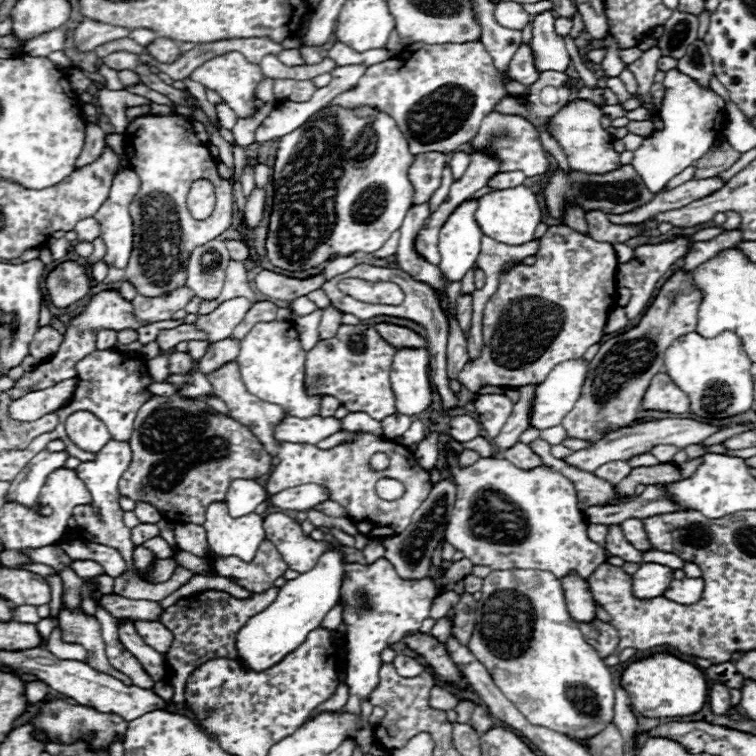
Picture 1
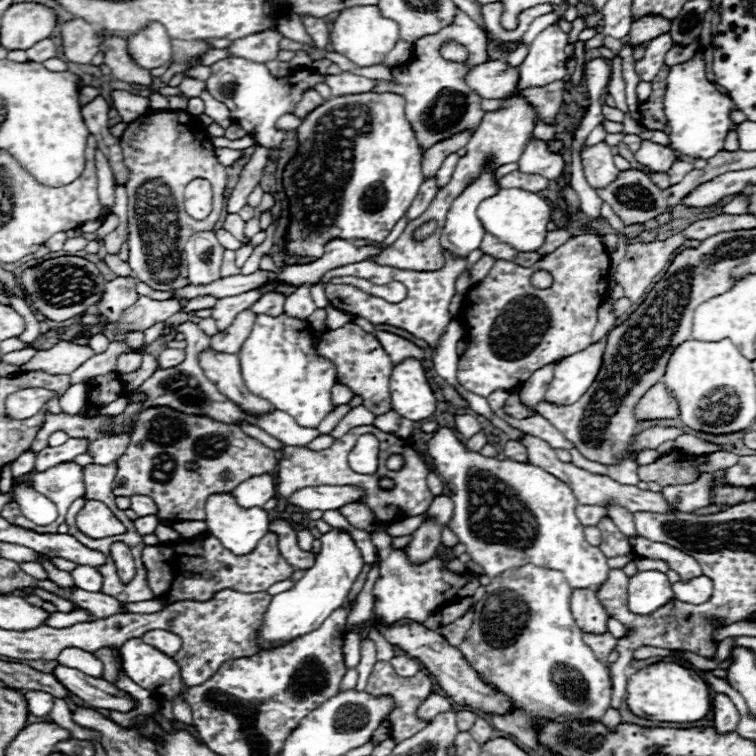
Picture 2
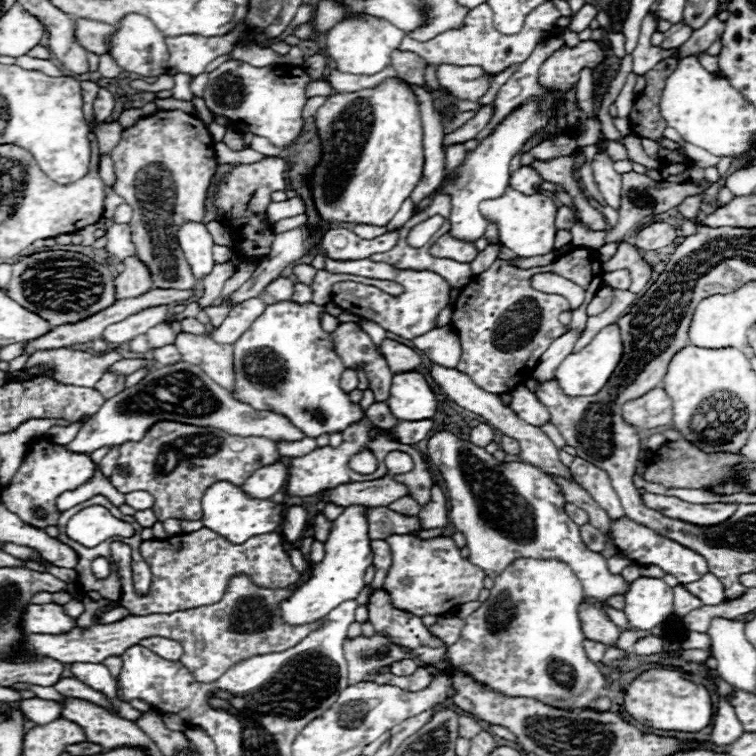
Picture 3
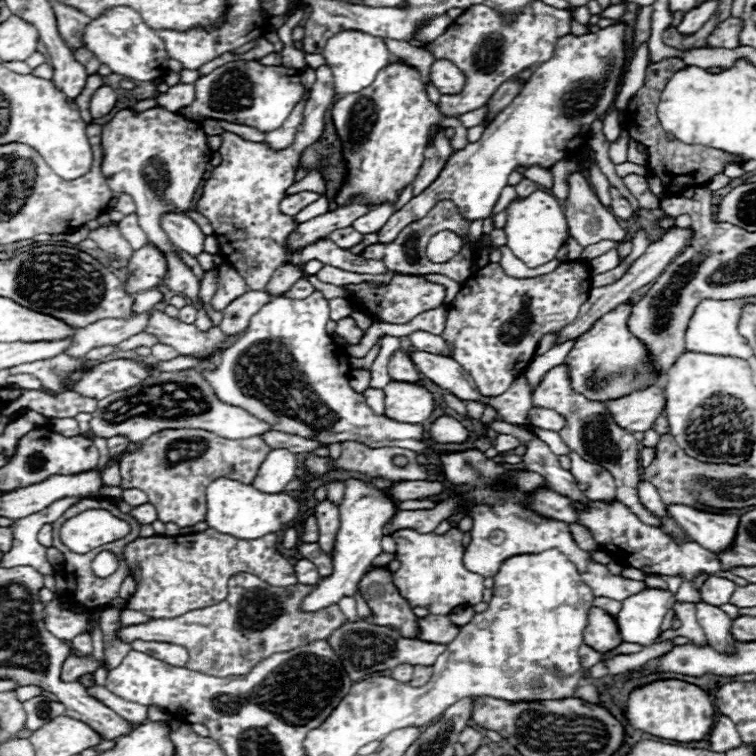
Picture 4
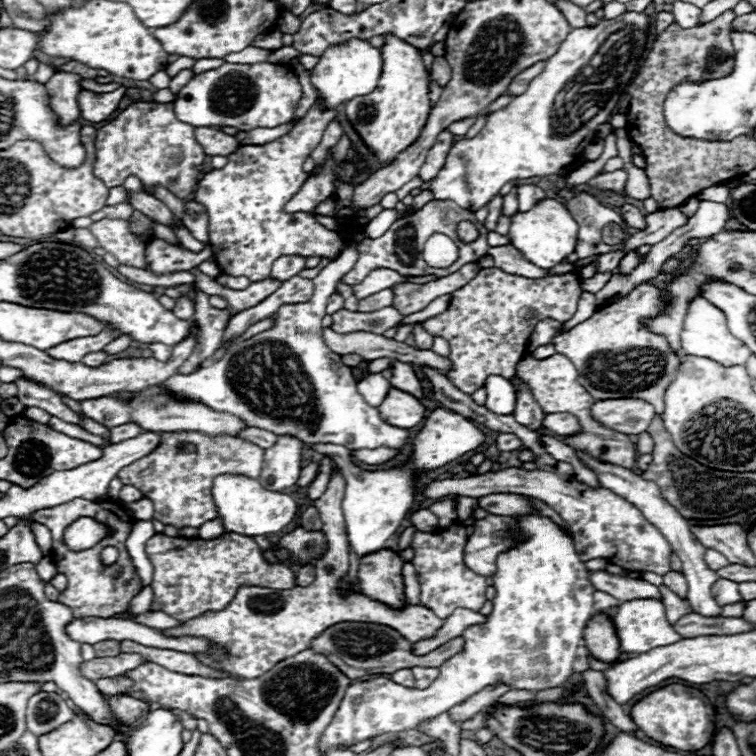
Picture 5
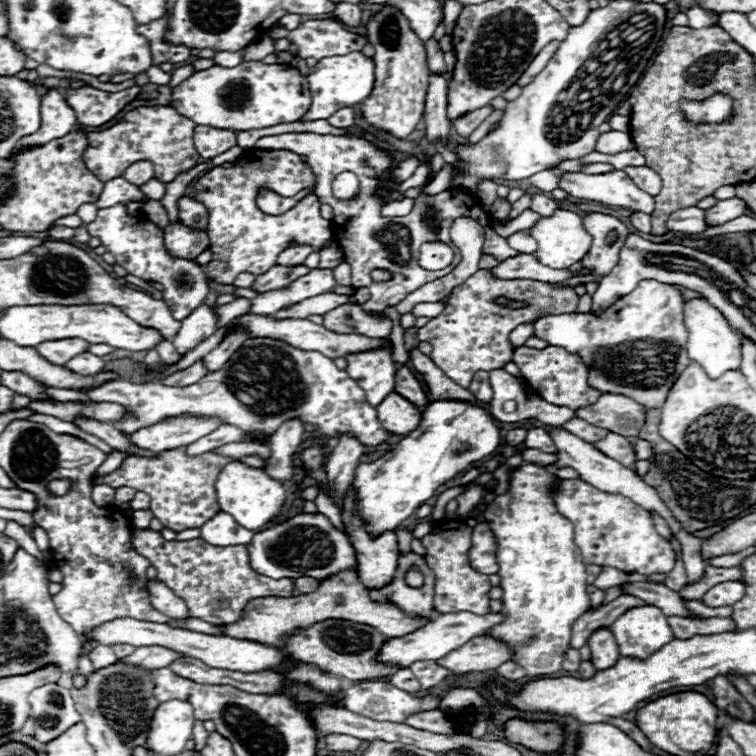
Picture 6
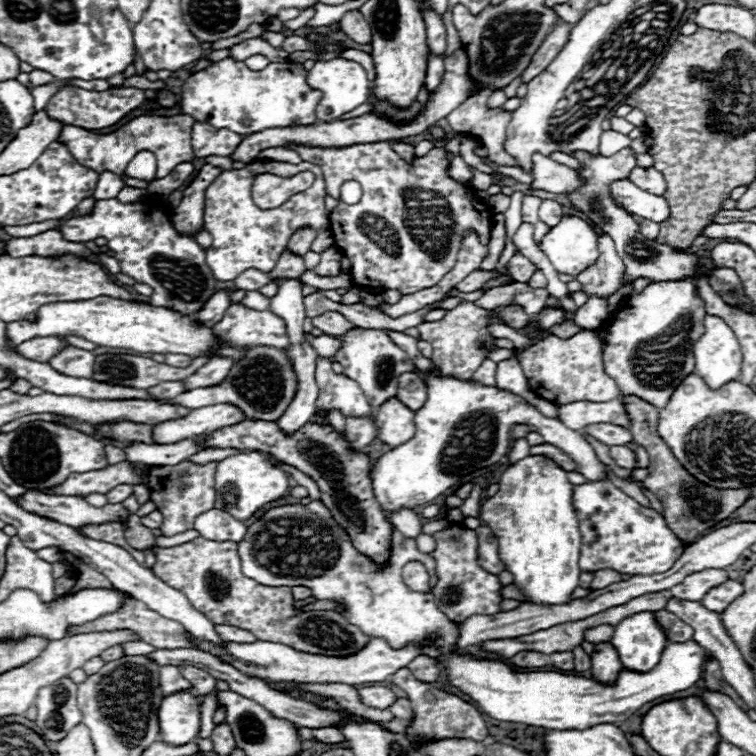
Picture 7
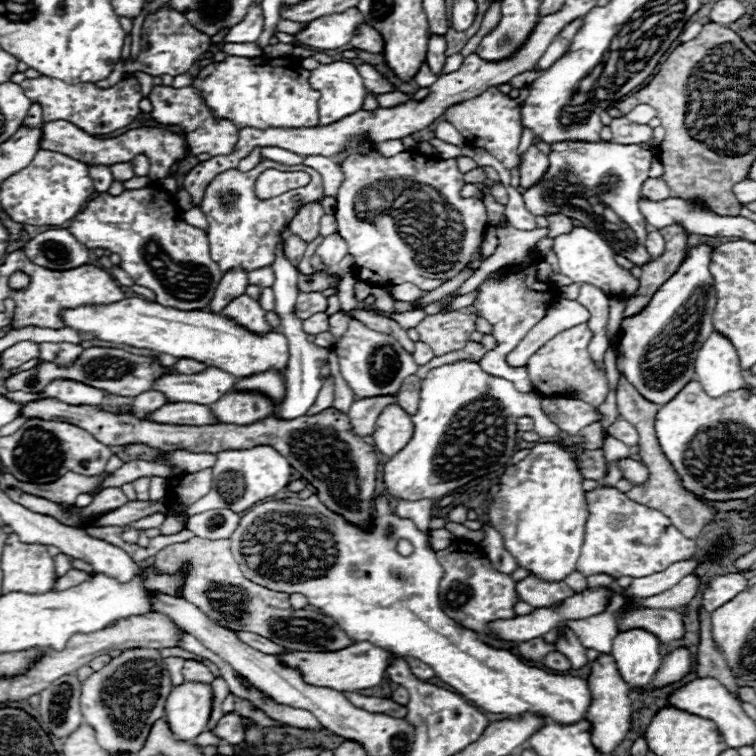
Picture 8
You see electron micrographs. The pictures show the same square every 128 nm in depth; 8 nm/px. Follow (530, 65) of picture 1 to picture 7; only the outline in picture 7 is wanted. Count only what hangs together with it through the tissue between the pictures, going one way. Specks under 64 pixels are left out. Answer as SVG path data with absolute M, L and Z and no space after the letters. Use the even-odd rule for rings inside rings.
M434 10L424 12L426 20L426 36L428 36L428 48L432 54L444 54L446 50L446 28L440 14Z

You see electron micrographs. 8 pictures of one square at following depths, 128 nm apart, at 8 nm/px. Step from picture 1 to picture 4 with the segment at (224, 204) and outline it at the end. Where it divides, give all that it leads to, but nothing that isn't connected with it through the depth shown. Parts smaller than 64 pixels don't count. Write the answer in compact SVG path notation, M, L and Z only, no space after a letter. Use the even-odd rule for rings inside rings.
M162 106L144 112L126 108L120 110L106 126L102 126L102 174L116 196L126 192L134 198L138 208L144 208L136 210L138 222L148 234L150 244L158 246L168 258L168 276L164 278L164 286L184 294L186 298L192 298L192 304L200 314L200 320L194 322L200 332L214 328L212 320L204 312L204 304L198 300L200 282L192 270L182 264L182 260L170 250L170 240L160 228L160 216L164 212L190 210L194 192L200 186L210 158L212 152L206 144L206 132L202 126L198 122L186 120L184 116L178 116L176 112L168 112Z

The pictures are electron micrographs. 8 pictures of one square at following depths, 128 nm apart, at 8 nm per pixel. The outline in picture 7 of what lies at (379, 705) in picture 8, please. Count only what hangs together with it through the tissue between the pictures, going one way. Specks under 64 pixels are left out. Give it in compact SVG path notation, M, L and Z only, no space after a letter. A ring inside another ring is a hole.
M300 684L300 688L308 690L308 692L314 692L314 694L332 696L340 706L348 708L354 714L366 716L370 720L382 720L382 722L394 720L394 716L392 716L392 712L388 708L378 710L378 708L362 704L358 690L352 688L352 686L348 686L348 684Z

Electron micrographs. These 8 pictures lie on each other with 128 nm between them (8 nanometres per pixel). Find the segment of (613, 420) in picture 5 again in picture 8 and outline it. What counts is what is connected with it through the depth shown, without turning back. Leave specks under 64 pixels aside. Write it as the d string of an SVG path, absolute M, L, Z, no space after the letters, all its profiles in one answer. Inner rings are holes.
M544 398L542 400L544 414L558 426L560 432L568 432L570 436L578 434L582 428L600 418L590 404L572 398Z

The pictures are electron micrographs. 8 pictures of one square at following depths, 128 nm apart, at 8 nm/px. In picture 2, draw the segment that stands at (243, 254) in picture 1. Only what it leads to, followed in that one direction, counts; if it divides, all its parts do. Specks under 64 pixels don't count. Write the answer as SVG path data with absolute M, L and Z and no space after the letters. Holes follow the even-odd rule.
M216 230L216 236L218 236L218 242L226 248L226 250L238 250L240 246L242 246L242 242L240 240L236 240L230 232L226 232L226 230Z

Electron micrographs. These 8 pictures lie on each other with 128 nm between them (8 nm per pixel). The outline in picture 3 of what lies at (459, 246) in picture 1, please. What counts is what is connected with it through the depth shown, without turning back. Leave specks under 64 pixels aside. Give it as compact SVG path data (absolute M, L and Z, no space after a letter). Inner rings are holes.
M530 98L522 102L514 112L510 112L510 116L506 116L506 120L502 120L496 126L496 132L492 132L492 136L484 138L472 152L466 154L462 164L446 176L446 180L440 184L440 190L452 198L452 212L450 212L452 236L460 240L478 240L484 234L488 220L480 214L480 202L500 198L506 192L510 178L510 160L522 152L524 144L534 134L538 134L548 126L550 118L554 118L554 112L552 110L540 112L536 100Z

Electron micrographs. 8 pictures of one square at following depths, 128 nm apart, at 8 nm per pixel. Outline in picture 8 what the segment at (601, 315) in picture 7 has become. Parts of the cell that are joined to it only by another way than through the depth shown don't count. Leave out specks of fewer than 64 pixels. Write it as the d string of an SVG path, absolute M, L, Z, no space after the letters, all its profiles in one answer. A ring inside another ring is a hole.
M558 298L556 304L552 304L552 308L548 310L548 316L544 316L544 320L540 320L540 324L536 324L536 328L532 328L528 336L524 336L524 340L516 346L516 350L508 354L508 362L512 366L524 366L528 358L540 346L544 346L552 336L584 322L588 322L586 308L582 308L578 302L568 302L564 298Z

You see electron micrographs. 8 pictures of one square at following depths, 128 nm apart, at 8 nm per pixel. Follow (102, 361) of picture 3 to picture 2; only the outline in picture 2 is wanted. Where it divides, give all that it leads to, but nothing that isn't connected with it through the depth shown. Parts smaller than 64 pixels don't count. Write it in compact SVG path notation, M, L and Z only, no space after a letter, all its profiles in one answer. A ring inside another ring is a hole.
M136 352L120 354L120 356L118 356L118 370L120 370L122 374L126 374L126 372L134 372L134 370L140 366L140 362L142 362L142 356L136 354Z

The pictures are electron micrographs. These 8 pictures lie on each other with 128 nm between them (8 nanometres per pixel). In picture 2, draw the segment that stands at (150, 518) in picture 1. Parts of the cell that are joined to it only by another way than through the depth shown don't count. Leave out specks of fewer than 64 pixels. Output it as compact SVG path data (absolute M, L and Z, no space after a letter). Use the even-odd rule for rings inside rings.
M130 496L130 508L138 514L138 516L150 516L156 514L156 504L150 496Z

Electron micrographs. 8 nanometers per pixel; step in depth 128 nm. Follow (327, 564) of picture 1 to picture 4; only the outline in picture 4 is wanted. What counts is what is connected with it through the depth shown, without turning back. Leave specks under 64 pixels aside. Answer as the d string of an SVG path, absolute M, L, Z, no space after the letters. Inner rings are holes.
M350 478L346 480L346 490L344 490L344 498L340 504L340 530L338 530L338 540L336 540L336 550L332 556L332 566L334 566L334 574L328 578L322 578L318 582L318 588L306 596L306 600L302 602L304 610L320 610L326 608L330 604L336 604L342 596L354 596L354 590L358 586L358 582L362 580L362 576L366 574L368 566L372 564L372 560L382 554L382 538L384 538L384 526L388 524L388 520L396 514L396 504L386 496L386 492L370 482L364 480L356 480Z

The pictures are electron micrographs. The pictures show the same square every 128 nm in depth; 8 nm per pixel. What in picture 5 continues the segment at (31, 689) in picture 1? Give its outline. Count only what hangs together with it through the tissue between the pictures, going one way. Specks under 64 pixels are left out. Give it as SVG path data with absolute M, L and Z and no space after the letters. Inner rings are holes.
M38 692L28 700L26 724L36 736L52 732L62 724L74 720L74 712L68 708L66 700L58 692Z

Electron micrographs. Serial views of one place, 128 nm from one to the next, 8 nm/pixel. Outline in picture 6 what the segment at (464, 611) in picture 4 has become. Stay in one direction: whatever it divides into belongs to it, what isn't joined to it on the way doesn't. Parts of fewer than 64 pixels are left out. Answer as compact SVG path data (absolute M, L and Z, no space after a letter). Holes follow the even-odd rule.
M458 612L458 614L440 614L436 616L436 620L432 620L430 624L426 624L424 628L418 628L416 632L408 634L408 636L398 636L398 638L388 638L378 654L378 660L382 664L396 664L396 666L410 666L412 662L418 660L440 660L444 656L448 656L452 650L464 646L470 638L478 638L484 636L490 628L494 628L496 624L504 622L504 614L496 612L496 614L488 614L488 616L476 616L476 614L468 614L468 612Z

